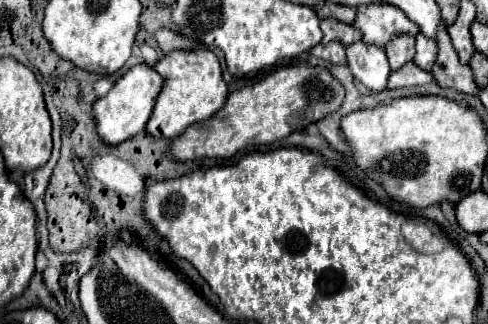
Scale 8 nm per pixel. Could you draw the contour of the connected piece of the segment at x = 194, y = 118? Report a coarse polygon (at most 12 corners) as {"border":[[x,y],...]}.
{"border":[[176,50],[146,132],[174,140],[228,100],[220,60]]}

